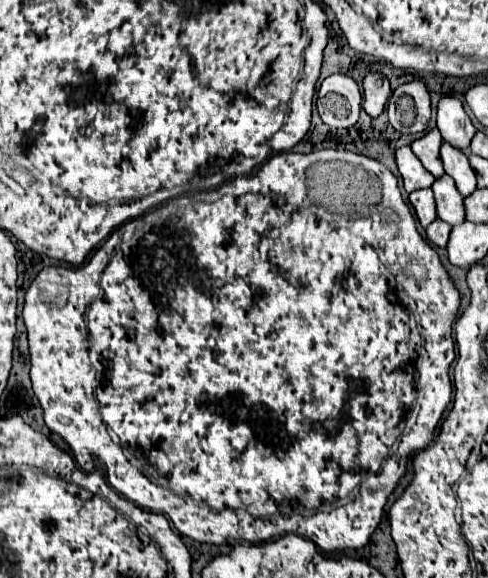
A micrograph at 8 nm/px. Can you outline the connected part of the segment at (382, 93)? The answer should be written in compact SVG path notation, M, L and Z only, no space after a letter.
M368 73L364 77L364 111L370 117L378 117L382 115L386 103L390 97L390 83L384 75L380 73Z

